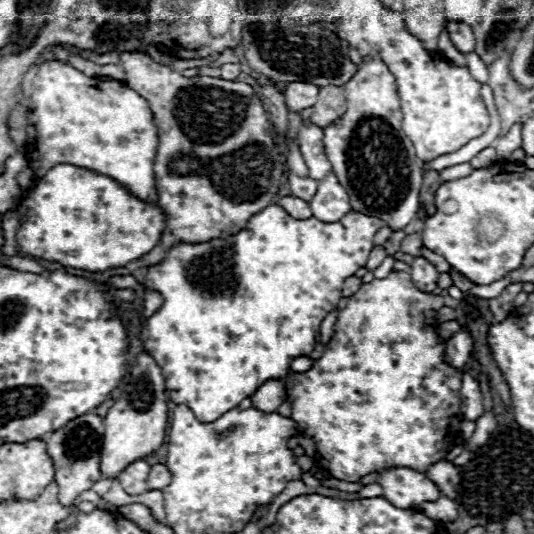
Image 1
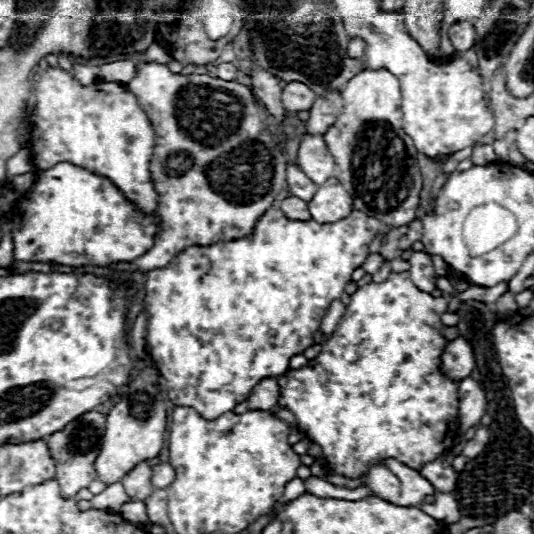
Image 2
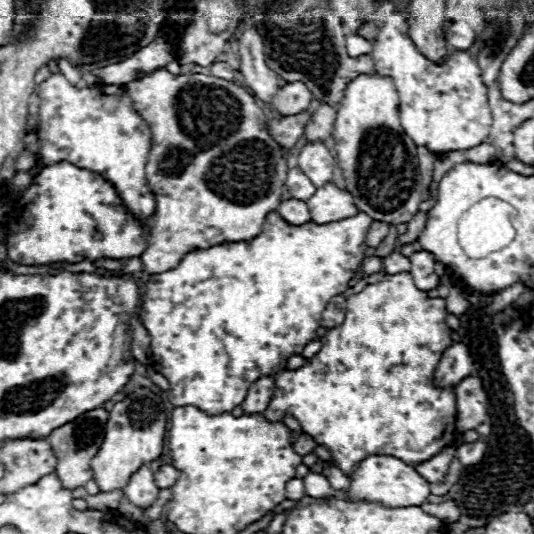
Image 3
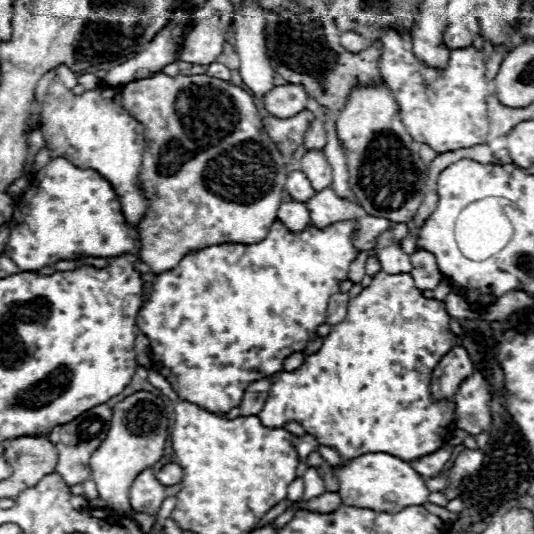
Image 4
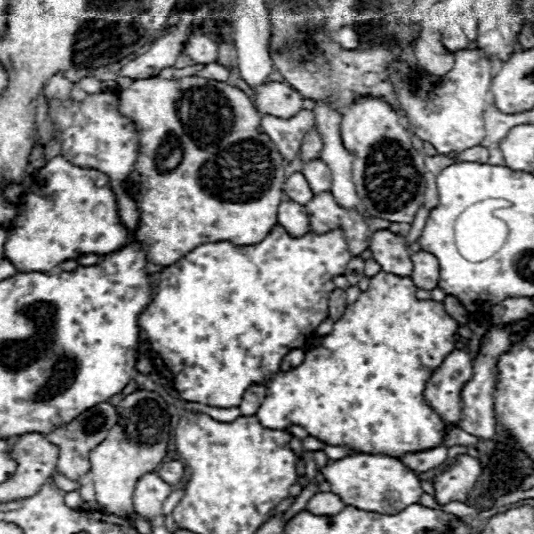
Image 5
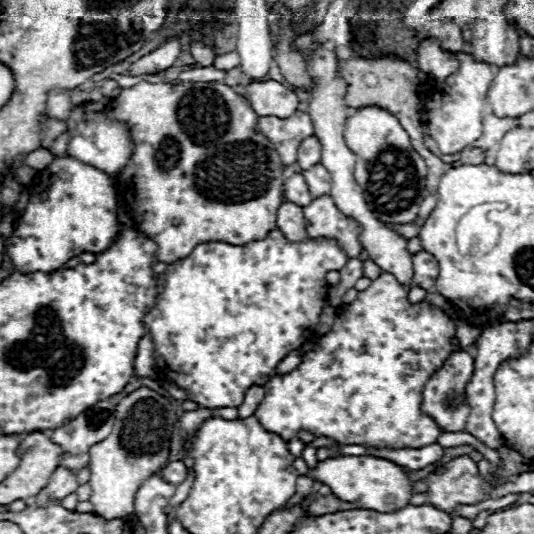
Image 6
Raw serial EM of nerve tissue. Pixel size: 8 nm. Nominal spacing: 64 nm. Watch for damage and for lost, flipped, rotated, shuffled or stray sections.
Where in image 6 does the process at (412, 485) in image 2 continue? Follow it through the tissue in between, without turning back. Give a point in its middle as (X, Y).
(378, 485)

